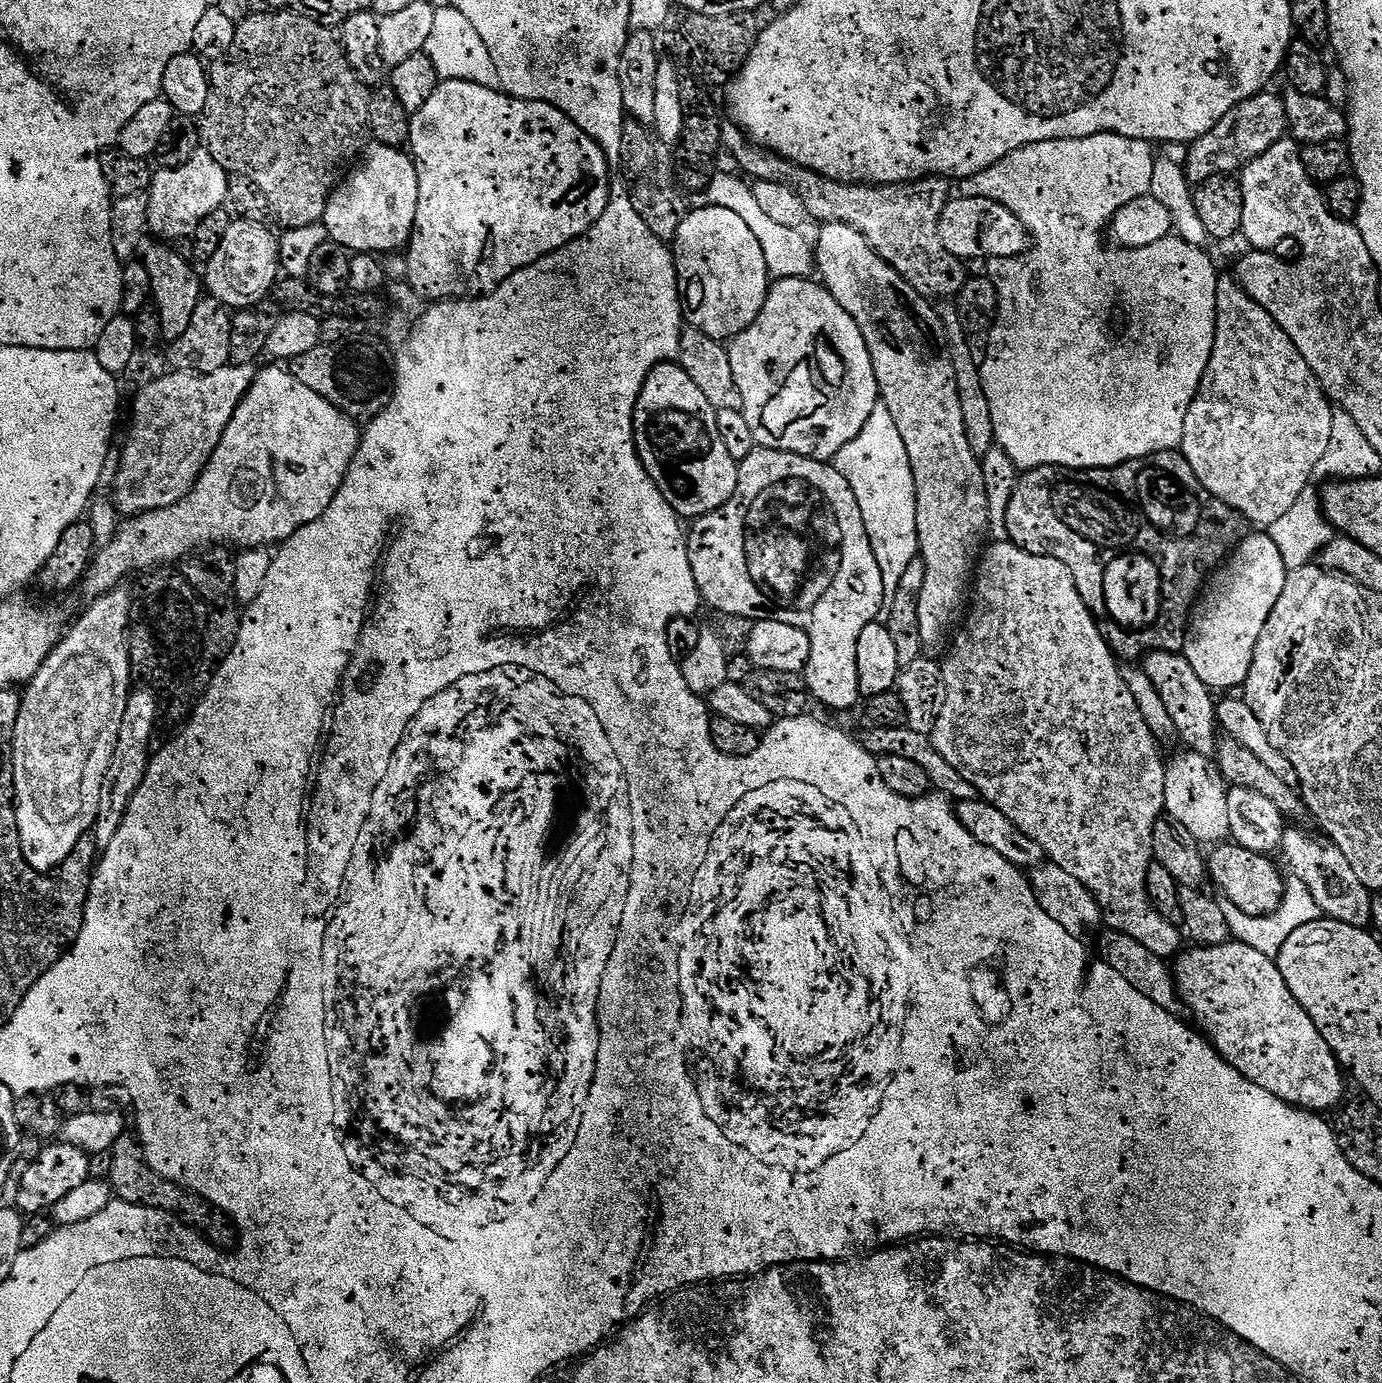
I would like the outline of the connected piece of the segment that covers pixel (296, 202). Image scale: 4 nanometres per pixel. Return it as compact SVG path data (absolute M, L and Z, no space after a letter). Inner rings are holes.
M275 12L249 14L238 24L233 48L229 50L224 59L211 65L208 85L210 94L207 97L206 110L198 117L203 123L203 151L208 152L210 158L214 158L214 162L218 162L218 166L222 166L230 174L244 172L244 176L252 176L252 180L256 180L256 184L260 184L260 188L268 192L268 200L276 204L276 212L280 212L280 216L284 216L288 224L304 224L309 229L319 225L326 214L328 199L340 187L345 177L361 163L362 157L370 148L370 125L368 123L370 89L358 78L358 74L352 69L348 59L344 57L344 46L338 39L337 33L324 24L314 22L305 16L292 19Z

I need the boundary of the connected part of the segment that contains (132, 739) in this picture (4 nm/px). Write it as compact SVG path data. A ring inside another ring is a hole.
M140 686L129 695L126 714L122 718L122 726L118 734L118 742L114 750L114 758L110 762L110 770L104 779L104 790L107 799L98 802L98 814L94 825L94 844L97 849L103 850L114 842L114 834L118 834L118 828L126 818L126 810L138 790L138 786L144 781L144 775L148 769L152 735L156 732L156 715L160 712L160 704L157 693L151 687Z

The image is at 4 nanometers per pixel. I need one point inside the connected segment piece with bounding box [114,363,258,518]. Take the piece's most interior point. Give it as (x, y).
(178, 421)

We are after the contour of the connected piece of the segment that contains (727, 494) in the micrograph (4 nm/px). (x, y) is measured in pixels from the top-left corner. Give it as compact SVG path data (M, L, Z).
M720 420L716 424L716 432L640 432L636 435L636 449L640 455L642 466L646 470L646 474L650 474L650 478L654 478L654 486L658 486L658 490L662 490L662 498L664 504L667 505L675 515L681 518L697 518L699 516L710 516L719 513L724 505L729 503L735 497L736 487L738 486L738 478L740 477L740 466L737 457L732 457L732 452L728 449L726 438L725 421Z

